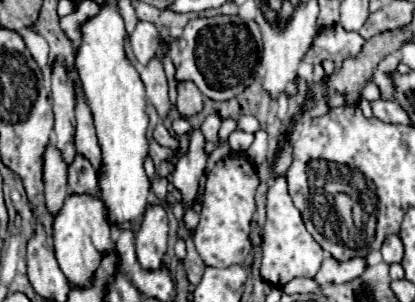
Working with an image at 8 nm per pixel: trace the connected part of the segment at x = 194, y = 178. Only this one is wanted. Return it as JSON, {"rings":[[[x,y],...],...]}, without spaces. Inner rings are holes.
{"rings":[[[192,132],[190,136],[190,148],[188,152],[176,162],[172,172],[172,184],[182,192],[184,196],[184,208],[188,210],[194,202],[198,180],[204,174],[206,168],[206,152],[204,152],[206,138],[202,132]]]}

